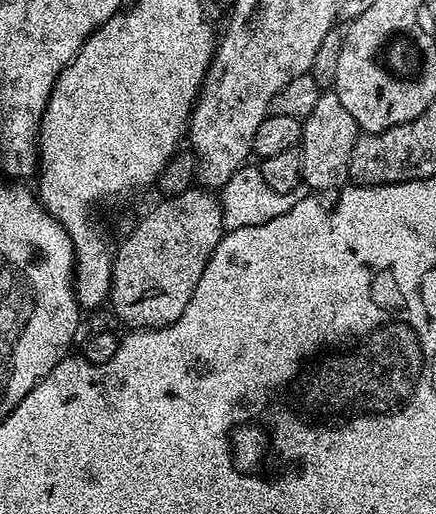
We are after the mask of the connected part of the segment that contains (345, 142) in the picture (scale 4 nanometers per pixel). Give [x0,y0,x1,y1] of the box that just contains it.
[297,89,360,192]

